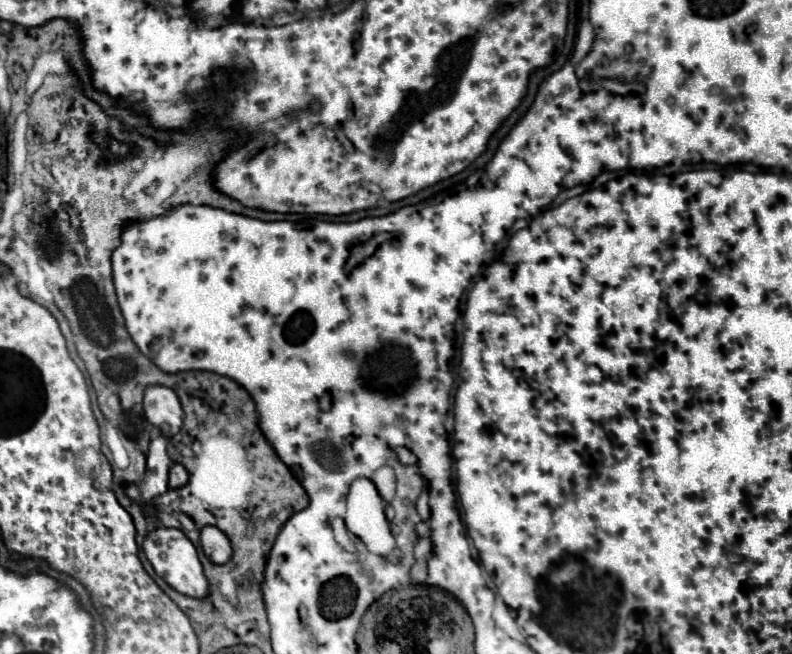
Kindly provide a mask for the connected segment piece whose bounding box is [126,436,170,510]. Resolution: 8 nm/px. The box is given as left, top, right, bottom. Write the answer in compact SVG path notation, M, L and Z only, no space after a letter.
M158 436L150 442L150 452L148 452L148 468L146 476L140 484L128 486L126 494L132 500L138 500L144 504L146 510L150 510L152 500L158 494L164 494L168 490L168 470L170 470L170 458L166 454L166 438Z

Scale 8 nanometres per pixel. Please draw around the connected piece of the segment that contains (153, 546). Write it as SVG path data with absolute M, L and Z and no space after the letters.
M156 528L152 530L144 544L144 554L150 560L150 564L154 566L156 574L160 578L164 578L174 590L178 590L180 594L192 596L192 598L204 598L208 596L208 580L202 572L202 564L198 560L198 552L194 548L194 544L184 536L182 530L176 528Z

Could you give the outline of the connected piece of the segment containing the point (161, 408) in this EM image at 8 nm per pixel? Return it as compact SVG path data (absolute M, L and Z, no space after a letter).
M150 386L144 392L144 414L150 424L160 428L164 436L174 436L182 426L182 406L174 390L166 386Z

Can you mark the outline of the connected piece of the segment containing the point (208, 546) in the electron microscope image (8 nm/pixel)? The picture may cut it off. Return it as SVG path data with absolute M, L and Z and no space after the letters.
M204 526L200 532L200 544L212 564L226 564L232 558L230 540L216 526Z

